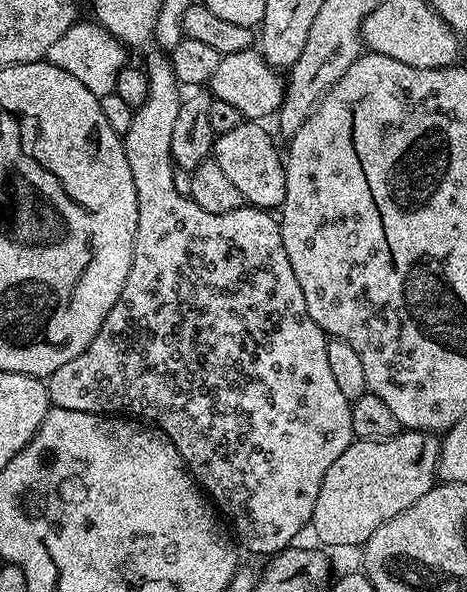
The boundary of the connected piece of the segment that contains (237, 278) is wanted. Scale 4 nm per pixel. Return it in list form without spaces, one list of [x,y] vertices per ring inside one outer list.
[[[150,52],[144,61],[146,77],[150,80],[150,93],[145,104],[137,109],[132,118],[132,126],[128,126],[124,143],[128,154],[128,166],[132,170],[132,182],[136,182],[136,202],[138,203],[138,221],[136,222],[136,242],[132,250],[132,270],[128,270],[128,282],[124,282],[124,290],[120,290],[120,298],[116,298],[116,306],[108,310],[108,318],[100,326],[96,338],[92,338],[84,354],[76,354],[72,362],[60,366],[45,381],[46,393],[50,395],[51,405],[64,410],[80,410],[99,414],[121,414],[126,418],[141,418],[158,428],[176,446],[182,455],[199,488],[206,493],[215,509],[228,521],[237,543],[243,549],[255,552],[261,558],[269,558],[275,552],[283,552],[291,547],[302,531],[307,531],[312,510],[316,506],[316,494],[320,494],[320,482],[324,482],[324,474],[328,474],[328,466],[348,450],[356,437],[352,430],[352,401],[344,398],[344,393],[336,386],[332,370],[328,366],[327,335],[312,322],[312,314],[308,314],[308,306],[304,306],[304,293],[300,290],[300,282],[296,282],[296,274],[292,274],[292,262],[288,262],[288,254],[284,250],[282,226],[274,220],[269,211],[253,206],[243,206],[236,210],[228,210],[228,214],[208,214],[208,210],[200,210],[196,202],[189,196],[182,196],[176,190],[173,181],[174,160],[170,157],[172,150],[172,129],[176,122],[176,114],[180,111],[183,97],[178,96],[180,85],[170,65],[167,53]]]

